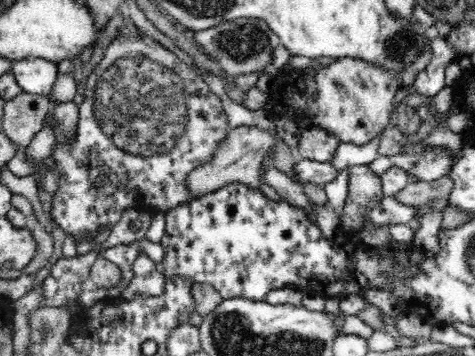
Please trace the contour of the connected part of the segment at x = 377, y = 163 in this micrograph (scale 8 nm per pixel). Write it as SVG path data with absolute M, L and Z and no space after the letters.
M443 147L437 150L426 149L418 154L396 153L393 155L378 155L365 164L368 170L380 175L390 167L400 167L418 175L420 181L439 179L443 174L449 173L452 166L450 152L445 152Z

